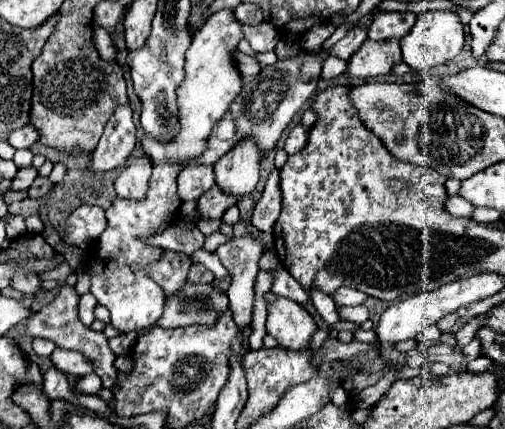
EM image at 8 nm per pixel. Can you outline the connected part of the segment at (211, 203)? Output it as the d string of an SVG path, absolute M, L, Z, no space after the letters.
M216 186L210 188L208 194L200 196L196 212L198 212L198 220L220 220L222 214L234 206L236 200L228 200L228 196L224 196L224 192L220 192Z

